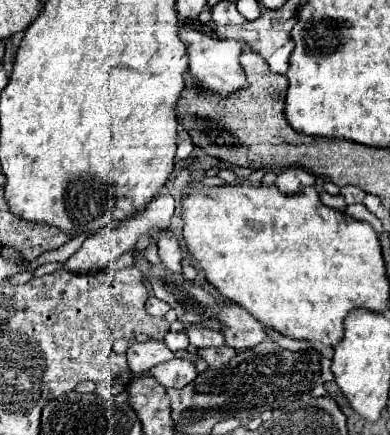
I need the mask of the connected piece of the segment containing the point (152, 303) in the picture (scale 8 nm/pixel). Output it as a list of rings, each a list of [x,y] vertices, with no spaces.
[[[150,296],[148,302],[146,302],[146,312],[148,312],[150,316],[164,316],[168,310],[170,310],[170,306],[168,306],[166,302],[154,298],[154,296]]]

